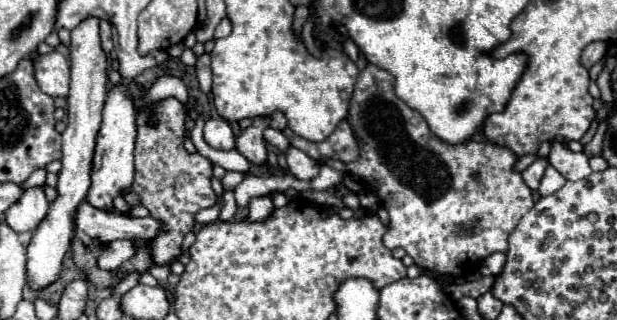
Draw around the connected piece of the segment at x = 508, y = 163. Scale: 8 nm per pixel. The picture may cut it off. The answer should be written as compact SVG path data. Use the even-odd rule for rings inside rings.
M373 64L359 74L355 92L349 108L349 124L359 144L359 160L353 164L341 164L329 160L327 166L357 174L365 184L375 182L373 190L379 194L383 206L389 212L389 232L383 236L383 244L393 248L403 248L417 266L435 270L449 278L465 276L471 268L477 268L481 260L493 252L507 252L507 236L519 224L519 220L533 208L533 194L521 180L519 172L513 172L517 156L507 148L493 146L489 142L461 142L449 144L431 134L425 118L411 110L393 92L395 78Z

